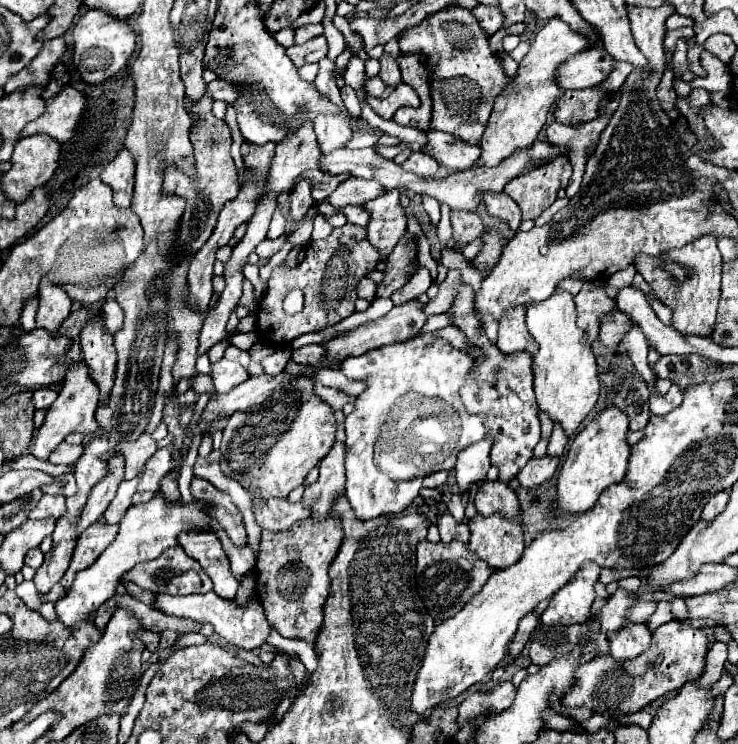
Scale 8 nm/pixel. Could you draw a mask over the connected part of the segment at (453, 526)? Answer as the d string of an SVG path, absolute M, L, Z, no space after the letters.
M449 511L445 513L437 513L437 527L441 531L441 541L443 543L449 543L449 541L463 541L467 543L469 541L469 527L465 523L457 523L453 519L453 515Z

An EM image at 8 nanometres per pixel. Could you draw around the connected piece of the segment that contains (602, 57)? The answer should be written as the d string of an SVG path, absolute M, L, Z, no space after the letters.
M595 45L585 53L569 57L559 67L559 85L561 89L589 89L601 85L613 71L615 59L605 53L603 45Z

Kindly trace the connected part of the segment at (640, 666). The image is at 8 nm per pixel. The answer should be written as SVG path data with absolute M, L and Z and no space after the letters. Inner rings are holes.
M673 619L665 625L661 625L653 633L653 645L647 653L639 655L633 661L619 663L613 657L599 657L595 661L589 661L577 669L577 679L571 691L565 695L563 705L565 707L579 707L585 705L593 713L605 715L615 719L615 713L635 713L655 701L657 697L681 689L687 681L695 681L703 667L705 667L705 655L707 655L707 633L705 629L691 627L685 621ZM661 651L663 661L657 669L649 667L649 663L657 657Z

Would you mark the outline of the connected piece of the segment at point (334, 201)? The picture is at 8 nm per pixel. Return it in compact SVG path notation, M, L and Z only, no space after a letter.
M349 177L343 181L327 199L331 205L363 205L369 199L377 199L379 195L385 195L389 189L383 187L379 181L373 179L359 179L359 177Z

